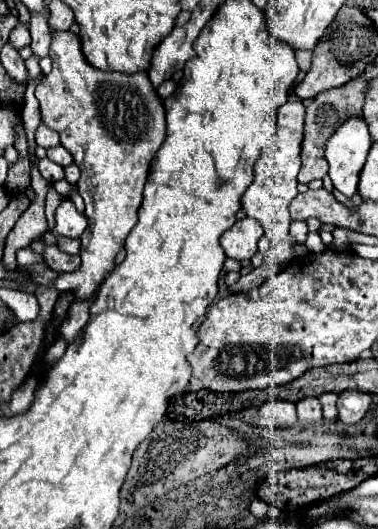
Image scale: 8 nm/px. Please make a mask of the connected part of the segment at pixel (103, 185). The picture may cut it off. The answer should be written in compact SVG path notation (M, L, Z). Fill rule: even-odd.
M71 31L53 33L49 57L53 59L53 69L37 85L35 97L41 107L41 119L47 127L59 133L61 145L73 155L75 165L81 169L77 189L85 201L85 215L89 219L89 225L81 235L81 267L77 271L59 275L55 287L59 291L71 291L75 295L75 301L81 301L91 299L99 291L103 279L115 267L115 255L123 247L131 227L137 223L141 189L149 175L151 161L165 139L165 109L161 99L157 99L153 87L149 87L147 73L121 75L89 67L89 63L85 63L85 57L81 55L81 43Z

